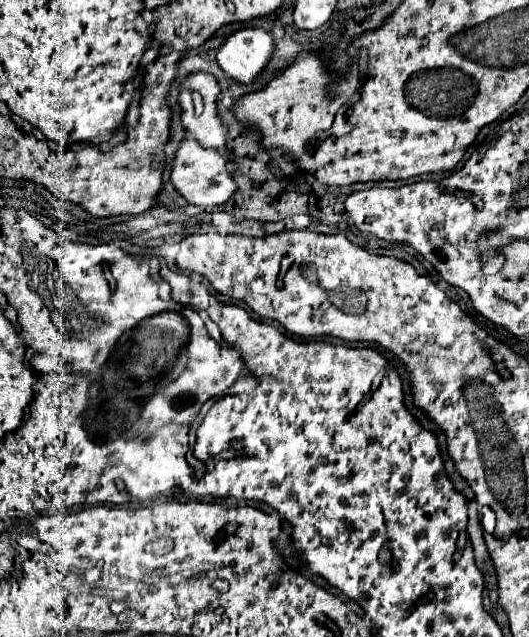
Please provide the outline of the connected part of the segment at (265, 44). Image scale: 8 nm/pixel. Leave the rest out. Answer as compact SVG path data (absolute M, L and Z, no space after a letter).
M241 29L219 47L219 67L237 83L251 85L267 67L275 51L275 39L263 29Z

